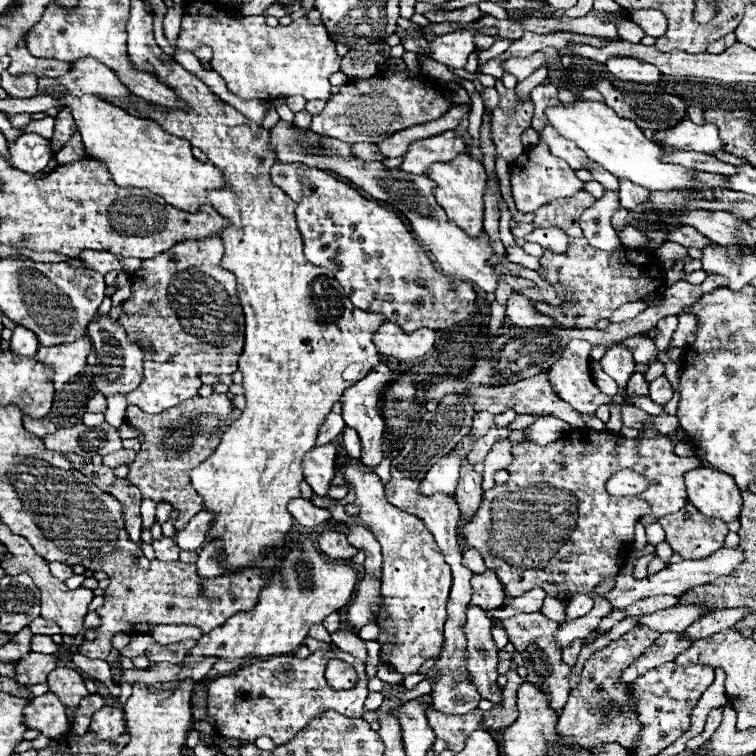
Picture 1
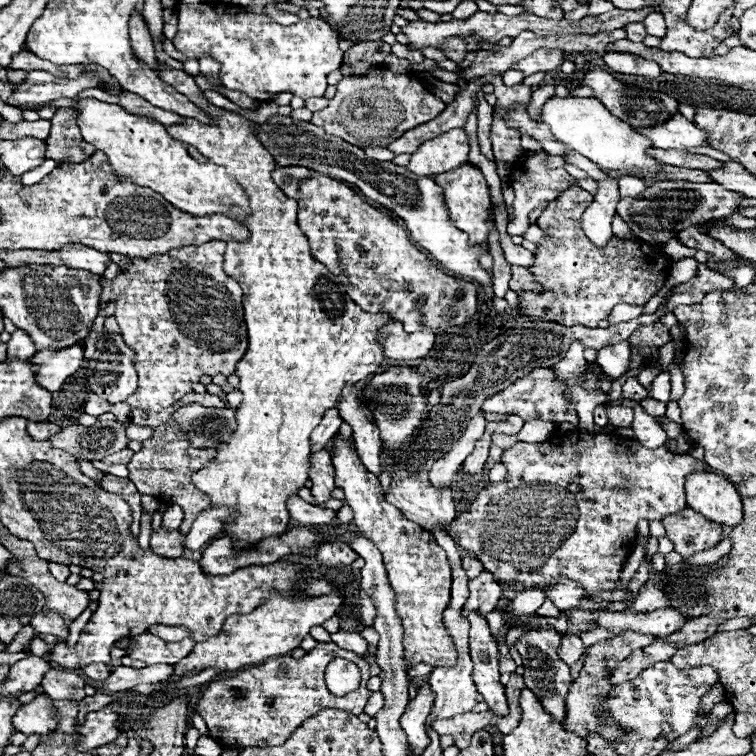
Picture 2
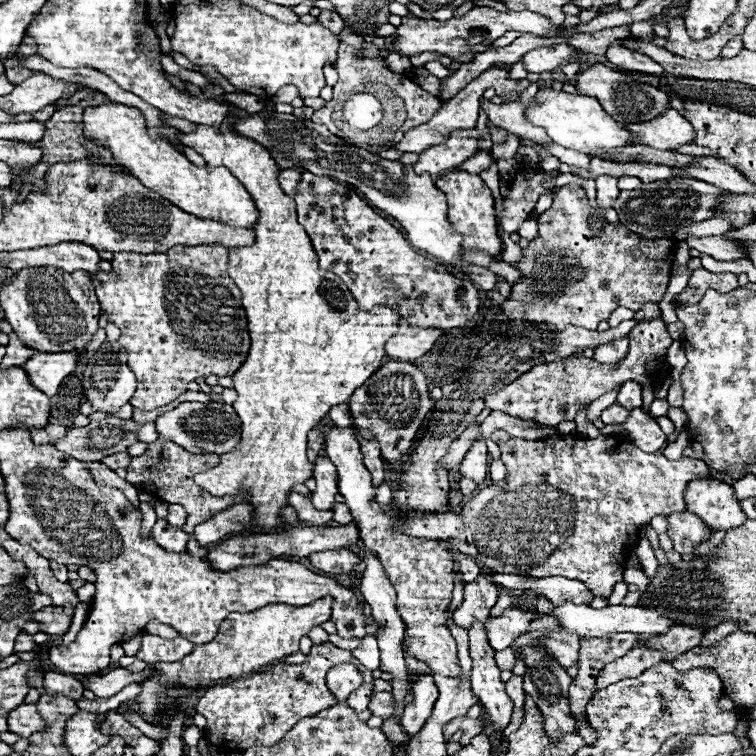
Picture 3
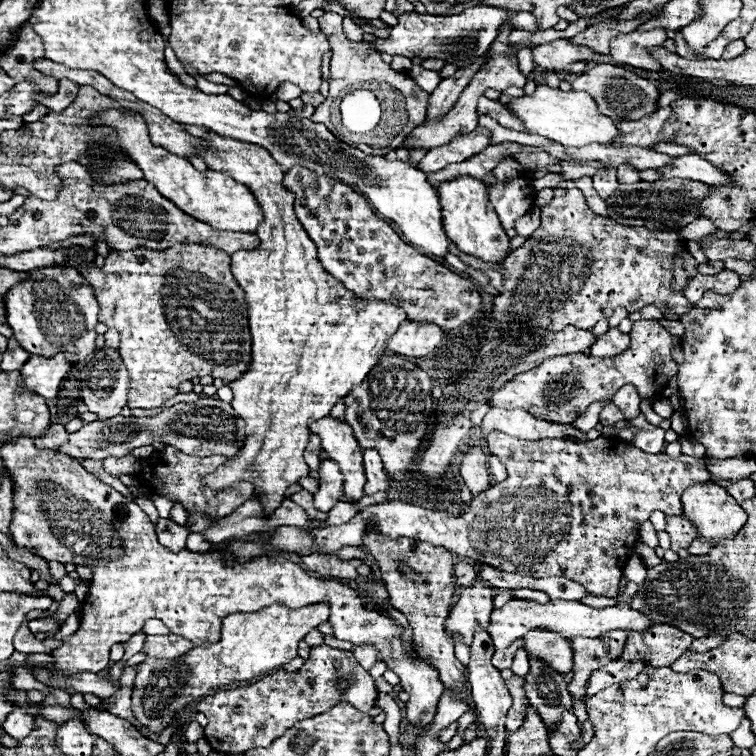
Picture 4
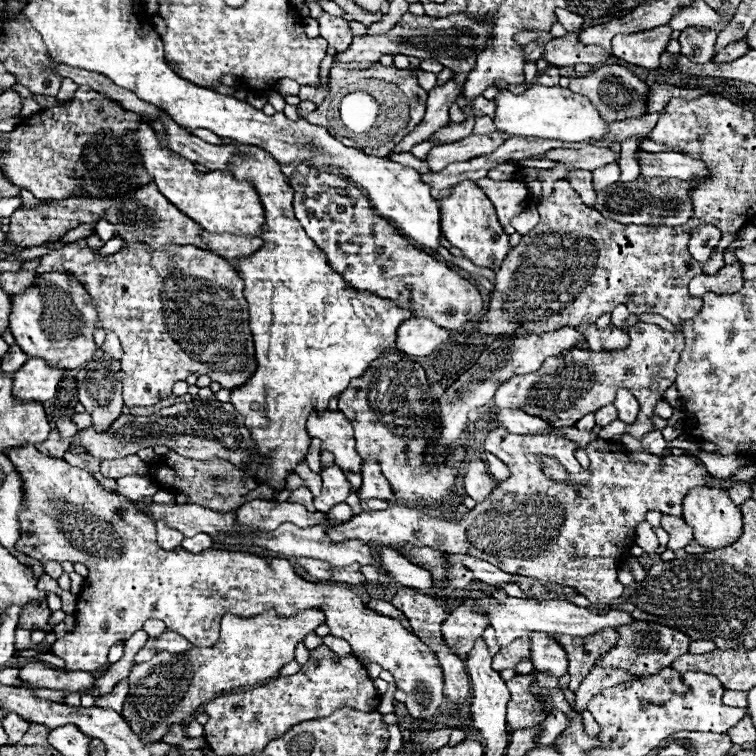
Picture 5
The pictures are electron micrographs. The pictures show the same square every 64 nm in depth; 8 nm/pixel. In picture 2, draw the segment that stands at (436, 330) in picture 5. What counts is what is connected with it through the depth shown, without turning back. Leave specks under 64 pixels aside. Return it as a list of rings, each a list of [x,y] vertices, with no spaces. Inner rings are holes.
[[[388,322],[388,326],[378,332],[378,338],[386,358],[418,360],[430,352],[436,334],[432,330],[418,330],[408,334],[402,330],[400,322]]]

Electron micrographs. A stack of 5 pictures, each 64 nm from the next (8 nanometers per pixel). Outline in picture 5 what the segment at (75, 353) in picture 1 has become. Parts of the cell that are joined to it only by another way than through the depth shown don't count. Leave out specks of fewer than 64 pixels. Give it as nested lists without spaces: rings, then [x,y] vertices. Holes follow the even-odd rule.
[[[30,358],[16,374],[12,394],[18,400],[46,402],[58,392],[58,382],[64,376],[64,368],[48,366],[42,358]]]

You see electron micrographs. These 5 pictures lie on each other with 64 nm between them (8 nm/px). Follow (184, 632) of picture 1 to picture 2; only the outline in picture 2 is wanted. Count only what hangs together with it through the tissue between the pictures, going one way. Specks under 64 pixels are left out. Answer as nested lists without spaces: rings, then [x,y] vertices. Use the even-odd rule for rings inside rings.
[[[164,624],[150,626],[148,632],[162,638],[164,642],[178,642],[191,635],[191,632],[184,626],[166,626]]]

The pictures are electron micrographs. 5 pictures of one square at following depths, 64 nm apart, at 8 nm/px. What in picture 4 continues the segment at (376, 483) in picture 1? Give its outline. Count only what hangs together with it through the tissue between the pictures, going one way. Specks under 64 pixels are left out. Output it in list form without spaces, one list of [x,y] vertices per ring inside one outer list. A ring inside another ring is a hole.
[[[326,416],[318,422],[312,422],[310,432],[320,436],[328,458],[338,462],[340,472],[344,474],[344,494],[350,498],[352,506],[358,506],[360,498],[364,496],[366,474],[362,466],[362,450],[354,438],[352,428],[336,418]],[[370,526],[364,534],[364,546],[376,560],[382,578],[388,586],[392,606],[400,610],[414,632],[414,648],[420,658],[432,662],[432,666],[438,670],[440,680],[448,684],[452,690],[464,690],[466,688],[466,668],[458,662],[454,656],[454,640],[448,636],[444,622],[448,618],[452,600],[454,600],[454,578],[452,578],[452,566],[454,566],[454,556],[444,550],[442,546],[432,546],[428,542],[412,540],[412,538],[398,538],[398,540],[388,540],[384,538],[382,532],[376,530],[376,526]],[[402,566],[412,568],[418,578],[412,580],[402,572]]]

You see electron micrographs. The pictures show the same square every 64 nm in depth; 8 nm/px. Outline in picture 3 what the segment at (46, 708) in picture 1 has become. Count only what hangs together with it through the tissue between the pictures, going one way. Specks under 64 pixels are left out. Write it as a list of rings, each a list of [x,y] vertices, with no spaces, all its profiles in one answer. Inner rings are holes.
[[[20,704],[16,710],[10,712],[8,716],[8,730],[22,736],[22,738],[28,738],[32,736],[36,730],[46,730],[46,722],[44,718],[40,716],[38,704]]]

